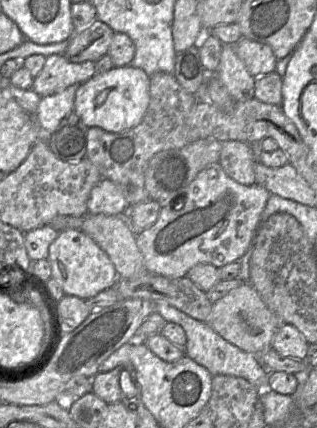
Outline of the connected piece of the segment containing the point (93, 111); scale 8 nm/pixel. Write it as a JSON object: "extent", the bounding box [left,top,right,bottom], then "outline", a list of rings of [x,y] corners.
{"extent":[73,67,150,133],"outline":[[[113,67],[96,73],[78,86],[73,111],[88,128],[99,127],[107,132],[121,133],[137,126],[143,119],[150,100],[149,87],[149,76],[142,69]]]}

